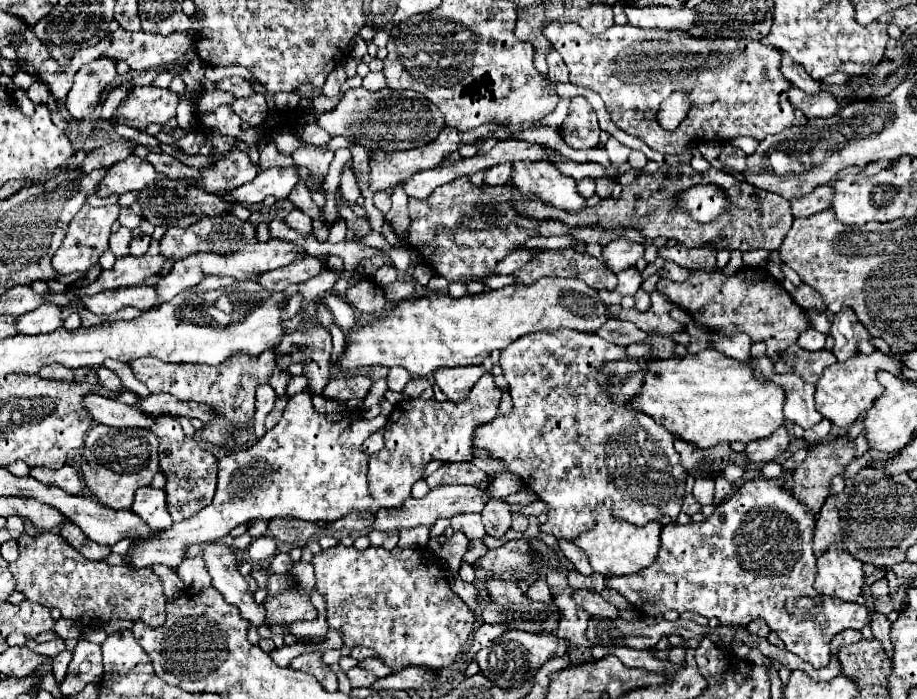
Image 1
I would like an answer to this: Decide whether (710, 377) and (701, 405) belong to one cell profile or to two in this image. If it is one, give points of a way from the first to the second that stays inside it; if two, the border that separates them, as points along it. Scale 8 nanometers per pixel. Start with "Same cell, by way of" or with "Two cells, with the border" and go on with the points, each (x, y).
Same cell, by way of (720, 398)

